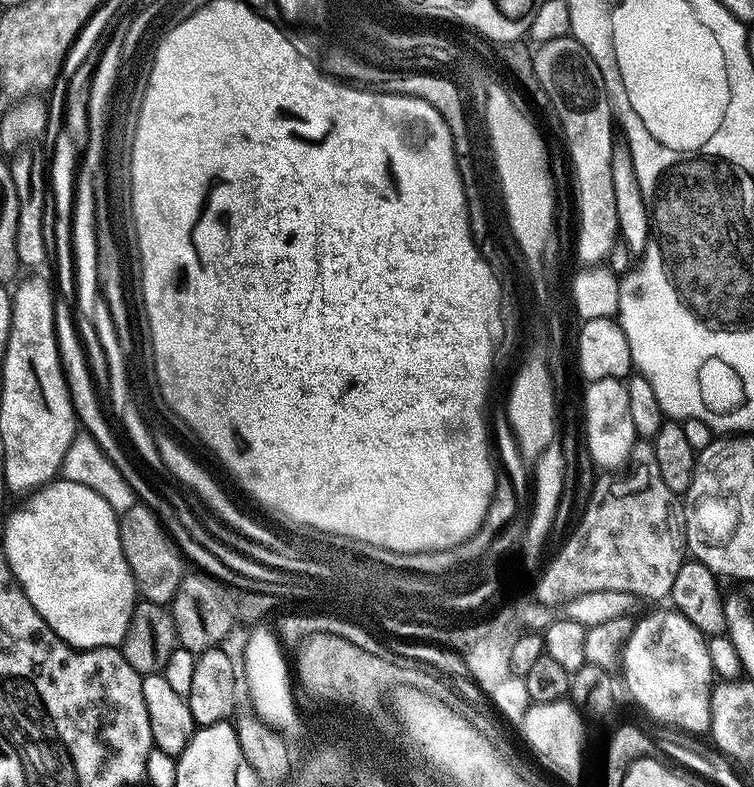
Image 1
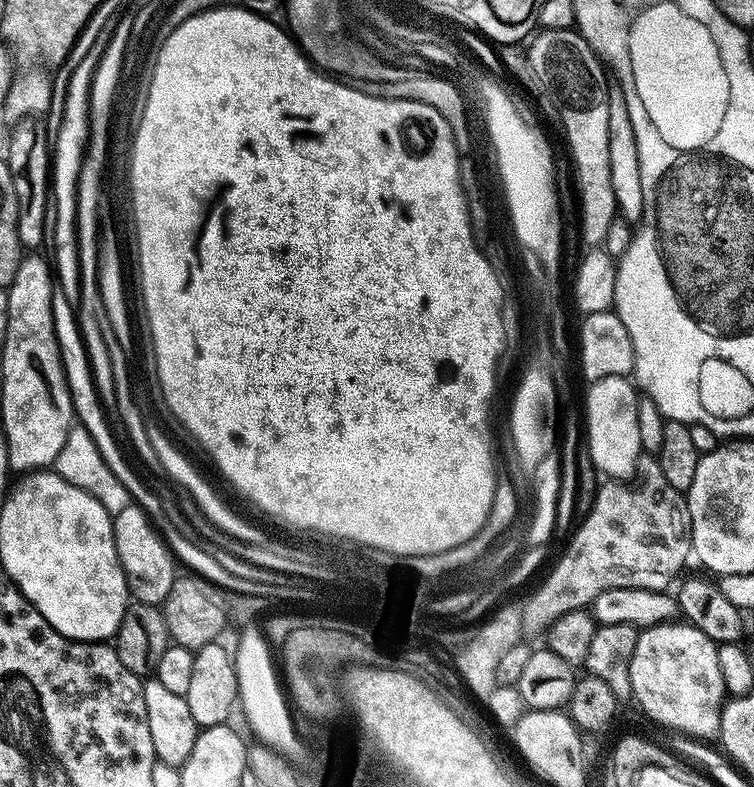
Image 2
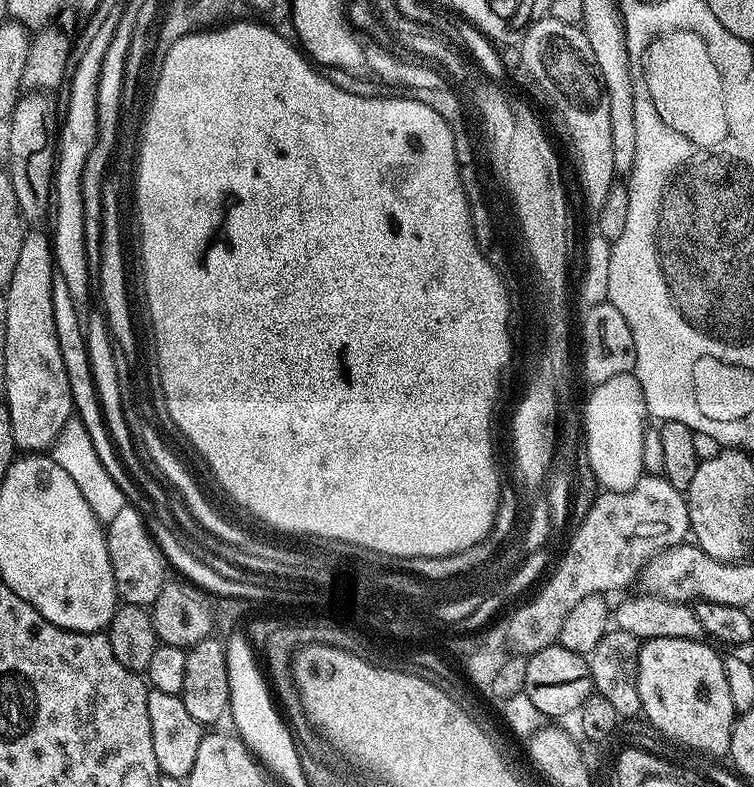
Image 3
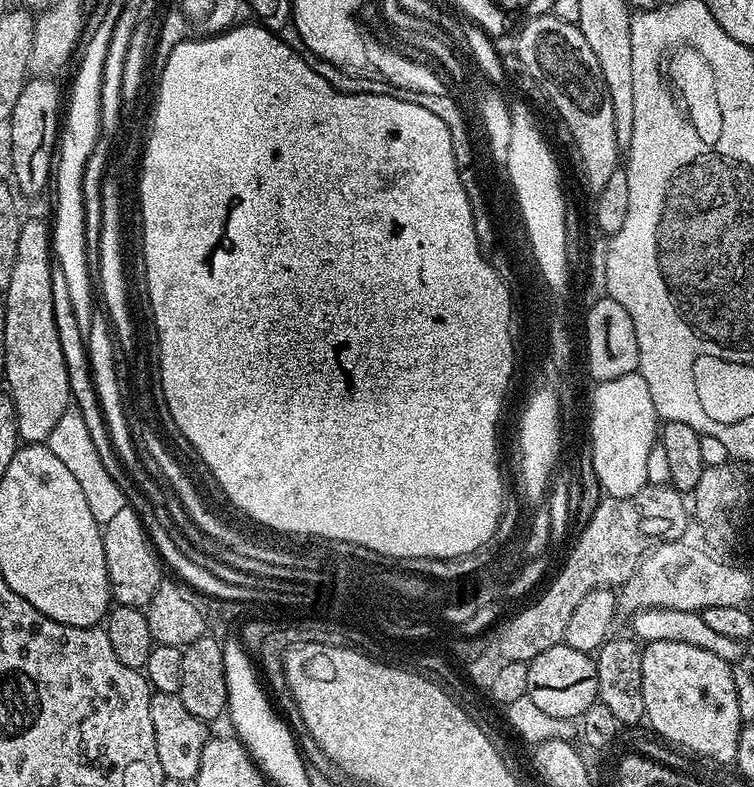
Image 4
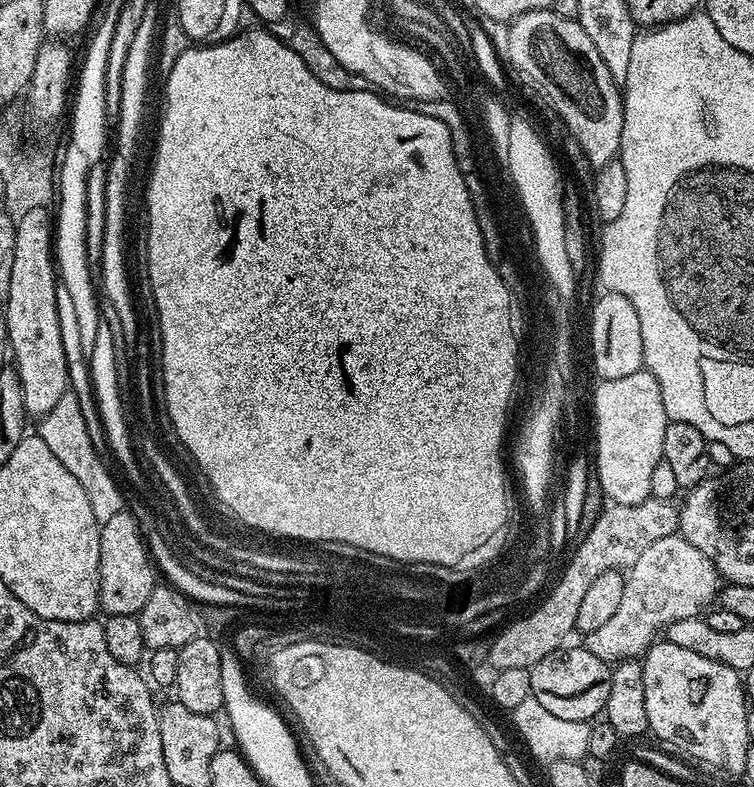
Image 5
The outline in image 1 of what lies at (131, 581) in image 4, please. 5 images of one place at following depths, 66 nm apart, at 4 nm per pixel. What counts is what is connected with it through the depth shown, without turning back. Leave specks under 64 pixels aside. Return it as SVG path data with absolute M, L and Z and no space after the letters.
M143 502L130 506L130 510L126 510L119 517L120 542L126 562L130 566L130 574L136 583L137 593L145 600L168 606L178 590L181 578L186 574L186 561L175 540L168 535L162 520L160 524L156 515Z

